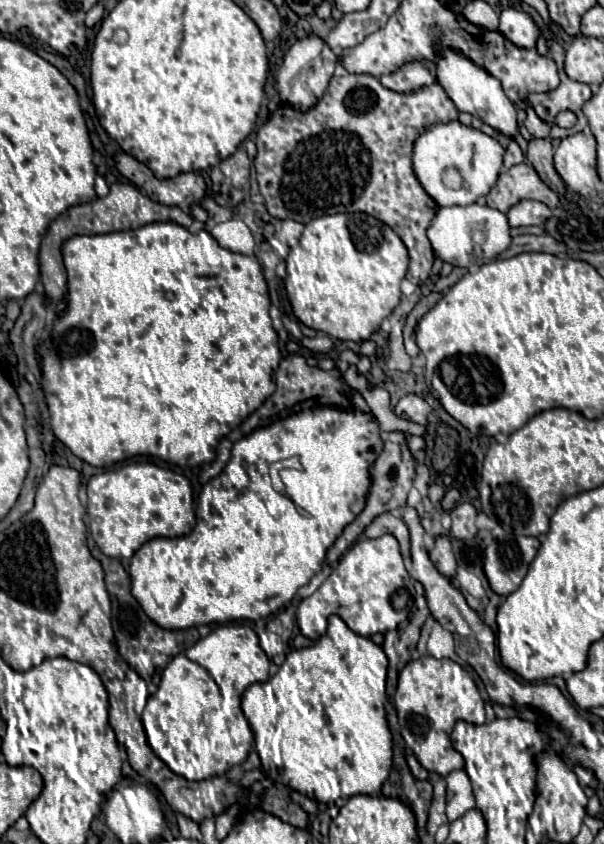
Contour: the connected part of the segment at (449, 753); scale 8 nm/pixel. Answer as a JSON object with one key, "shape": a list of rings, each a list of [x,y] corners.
{"shape":[[[432,656],[408,662],[398,678],[394,706],[398,712],[400,732],[406,746],[414,750],[418,762],[428,772],[446,776],[454,770],[464,768],[464,758],[450,746],[448,732],[452,732],[458,720],[470,724],[484,724],[484,700],[474,680],[462,666],[448,658],[436,660]]]}

